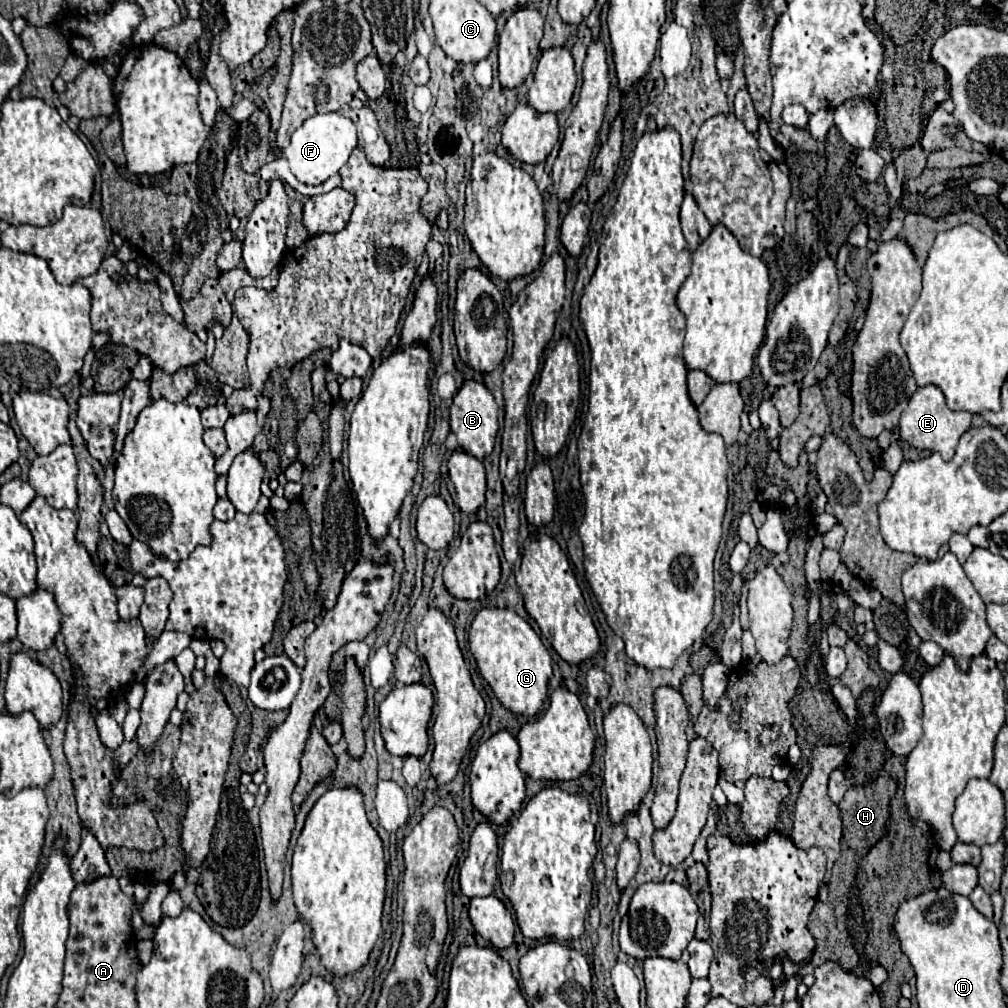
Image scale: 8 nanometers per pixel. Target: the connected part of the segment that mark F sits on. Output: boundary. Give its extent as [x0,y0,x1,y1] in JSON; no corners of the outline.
[284,112,356,186]

